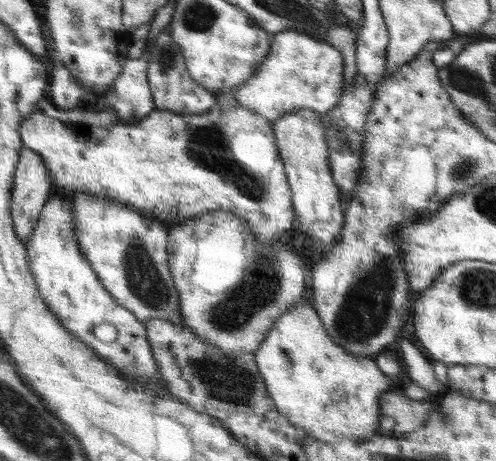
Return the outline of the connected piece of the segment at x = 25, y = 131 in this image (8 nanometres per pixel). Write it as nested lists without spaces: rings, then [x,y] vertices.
[[[216,105],[199,115],[177,115],[156,109],[141,121],[119,121],[111,128],[62,123],[35,112],[21,121],[19,132],[24,146],[39,153],[45,167],[51,171],[53,194],[73,196],[82,192],[113,199],[170,225],[205,211],[229,211],[247,219],[253,235],[261,242],[294,227],[293,199],[272,124],[247,108],[219,108]]]

